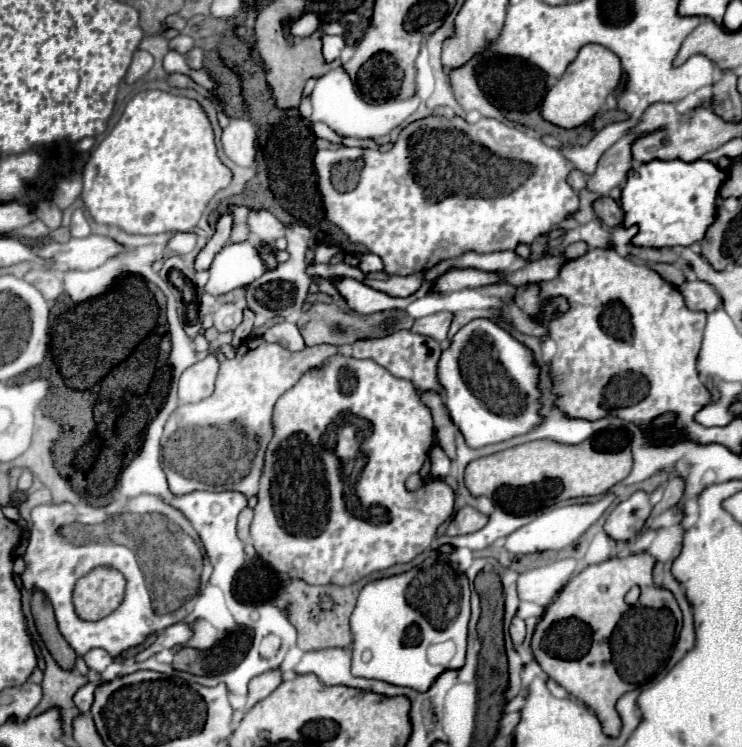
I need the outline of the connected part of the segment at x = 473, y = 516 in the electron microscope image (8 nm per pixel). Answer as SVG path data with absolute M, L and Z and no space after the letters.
M464 506L464 508L460 508L460 510L456 512L456 516L454 516L454 520L450 522L446 534L448 534L448 536L472 534L472 532L484 528L486 522L488 522L488 516L486 516L486 514L478 512L478 510L472 508L472 506Z

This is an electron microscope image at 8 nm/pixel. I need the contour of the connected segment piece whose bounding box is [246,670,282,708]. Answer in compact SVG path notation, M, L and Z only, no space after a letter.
M270 670L266 674L260 674L260 676L252 678L250 684L248 684L248 702L246 702L246 708L252 708L256 702L266 698L272 690L278 688L280 682L282 682L280 670Z

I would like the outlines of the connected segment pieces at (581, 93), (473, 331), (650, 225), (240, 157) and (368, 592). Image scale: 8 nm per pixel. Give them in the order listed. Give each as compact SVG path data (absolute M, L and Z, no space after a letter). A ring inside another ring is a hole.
M586 44L580 48L576 60L566 68L562 78L546 92L544 96L544 120L560 126L560 128L576 128L588 122L604 104L606 96L616 88L622 76L620 60L614 52L600 44Z
M476 318L466 324L452 340L452 344L442 352L440 364L440 384L446 390L446 406L452 414L454 424L462 430L466 444L472 448L482 448L488 444L504 442L508 438L520 436L540 424L538 408L540 408L540 392L538 392L538 366L532 360L532 352L514 340L506 330L502 330L492 320Z
M652 160L632 168L620 196L620 208L624 212L620 226L638 226L638 234L632 238L634 246L670 248L700 242L716 214L716 194L724 180L726 172L706 160Z
M232 118L222 130L224 154L238 166L254 166L254 144L256 144L256 124L250 118Z
M436 560L398 576L368 582L358 594L356 608L350 616L352 674L426 692L440 674L462 668L466 656L470 598L462 596L460 578L460 572L448 562ZM446 640L454 640L456 644L454 658L450 664L430 664L426 658L428 646Z

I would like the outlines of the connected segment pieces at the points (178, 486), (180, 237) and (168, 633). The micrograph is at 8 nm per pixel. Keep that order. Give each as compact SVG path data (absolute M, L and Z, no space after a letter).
M248 338L232 360L220 362L212 396L194 404L182 404L170 414L162 436L162 470L170 492L174 496L194 490L238 490L244 496L258 494L264 452L272 438L272 408L276 400L304 372L324 364L332 354L336 354L336 348L328 344L288 352L280 344Z
M176 232L174 238L168 242L168 248L174 252L174 254L186 254L194 248L196 244L196 234L190 234L190 232Z
M178 622L178 624L172 624L170 628L162 630L162 632L158 634L156 642L154 642L150 648L142 650L142 652L136 656L136 660L138 660L138 662L142 662L142 660L146 660L146 658L154 656L156 652L160 652L160 650L164 650L164 648L172 648L172 646L180 646L180 644L186 644L190 636L192 636L190 624L186 624L186 622Z

